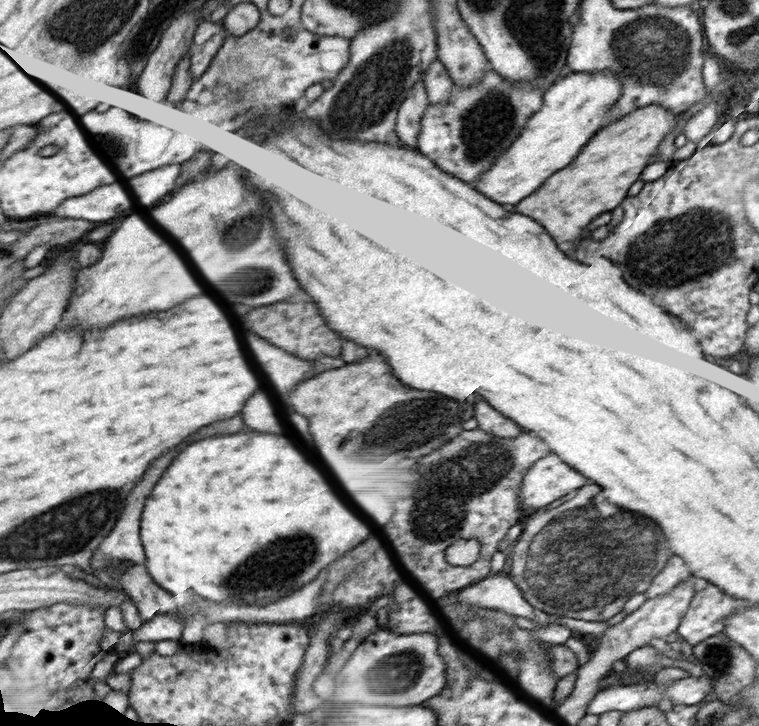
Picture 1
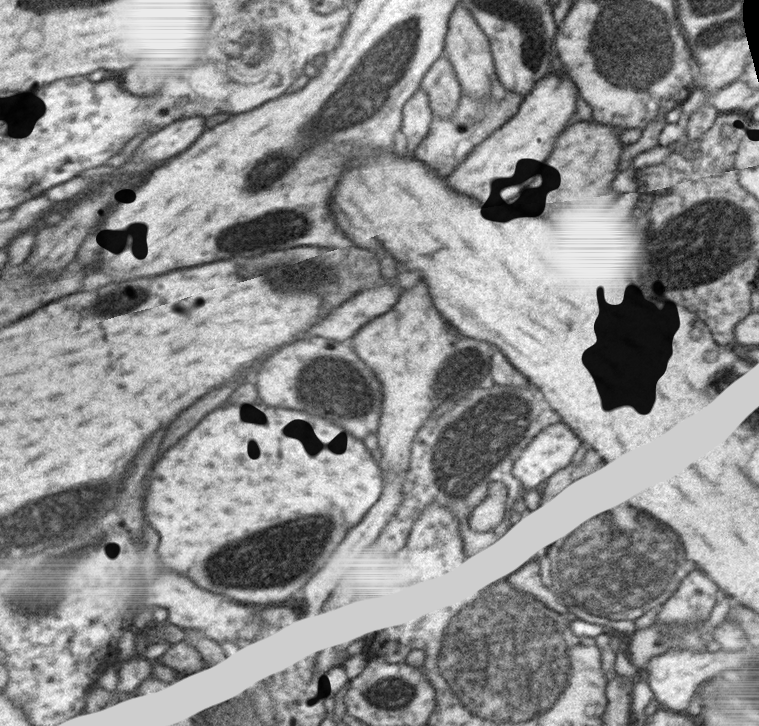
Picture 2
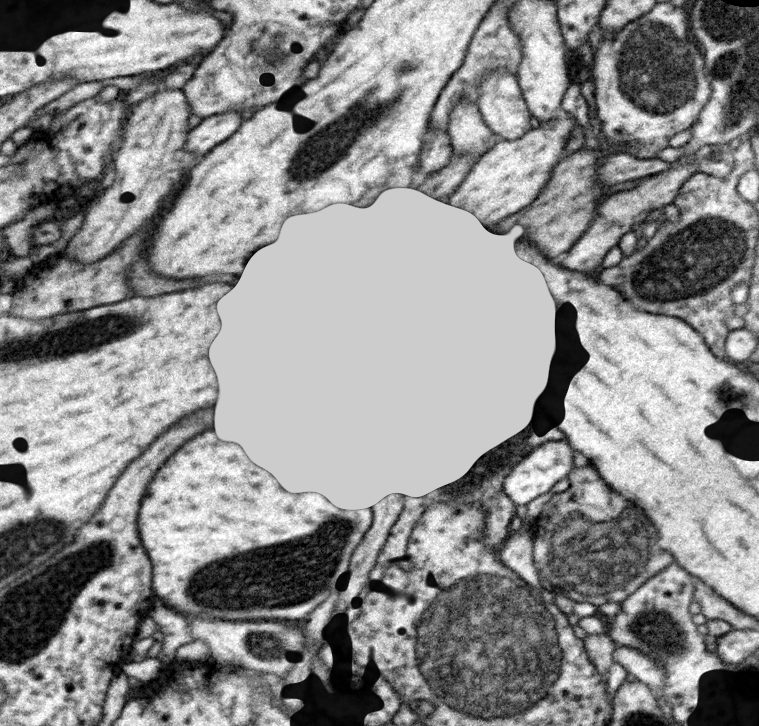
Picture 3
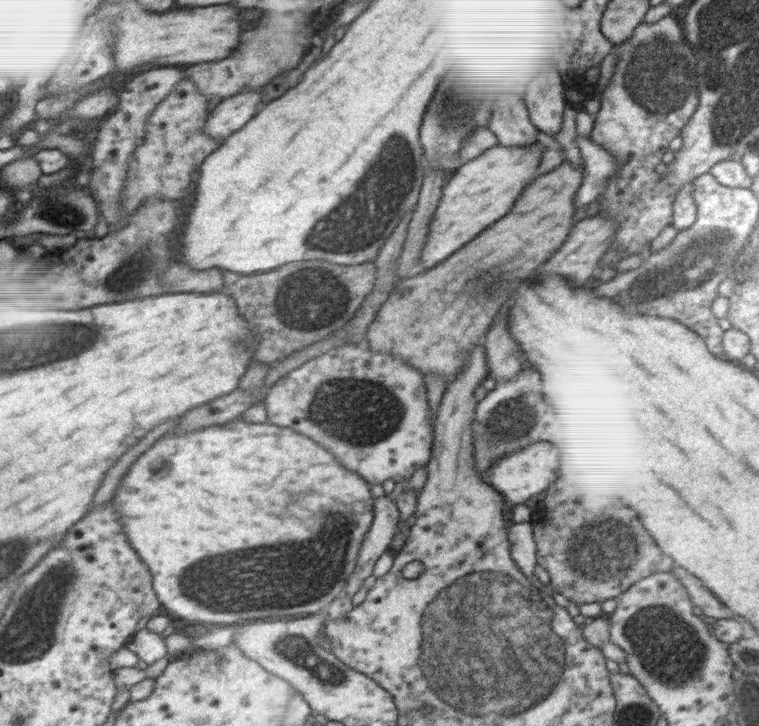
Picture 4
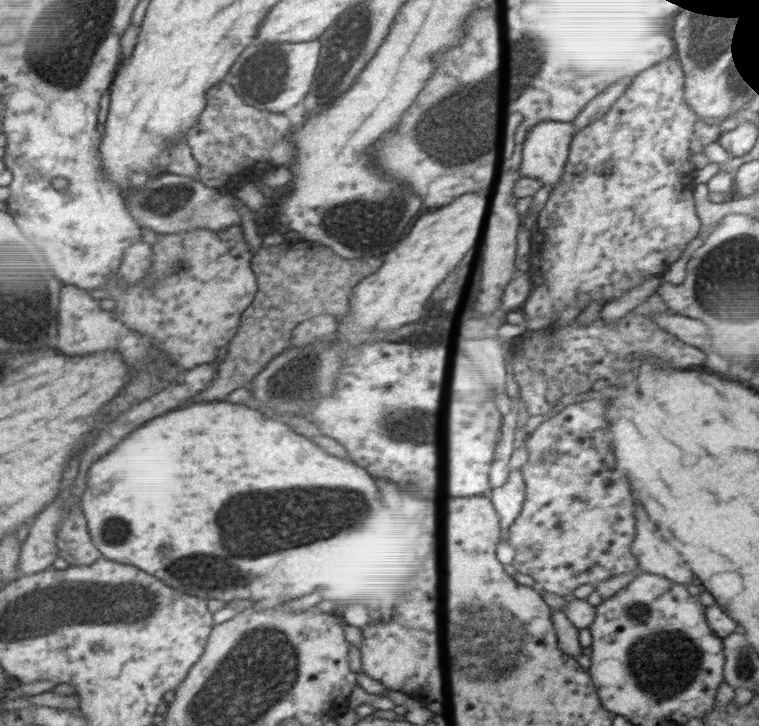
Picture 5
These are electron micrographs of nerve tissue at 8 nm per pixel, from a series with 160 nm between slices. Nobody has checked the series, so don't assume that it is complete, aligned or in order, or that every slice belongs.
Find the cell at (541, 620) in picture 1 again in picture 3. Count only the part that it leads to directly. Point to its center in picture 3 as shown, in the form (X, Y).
(517, 555)

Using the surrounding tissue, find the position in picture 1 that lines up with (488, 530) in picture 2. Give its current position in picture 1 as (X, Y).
(470, 561)

